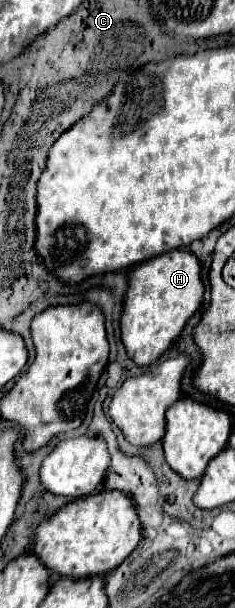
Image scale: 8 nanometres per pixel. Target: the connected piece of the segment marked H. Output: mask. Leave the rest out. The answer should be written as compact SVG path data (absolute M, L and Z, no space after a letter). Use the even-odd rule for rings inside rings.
M171 250L139 264L129 276L129 290L121 316L121 338L129 358L139 366L155 362L181 334L189 318L201 310L203 294L201 264L189 250Z

